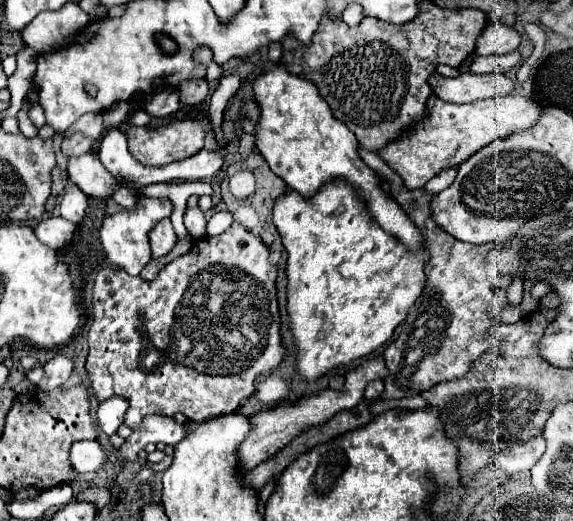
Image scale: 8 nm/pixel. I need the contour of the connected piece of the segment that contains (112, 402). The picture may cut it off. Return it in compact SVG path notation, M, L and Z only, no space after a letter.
M121 396L103 400L99 404L99 408L97 408L97 424L107 436L113 436L119 430L119 426L123 424L127 404L129 402L125 398L121 398Z

